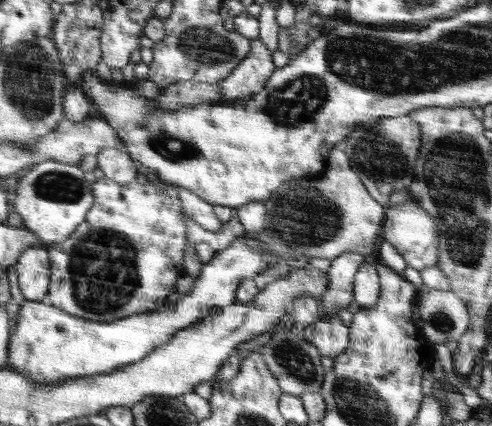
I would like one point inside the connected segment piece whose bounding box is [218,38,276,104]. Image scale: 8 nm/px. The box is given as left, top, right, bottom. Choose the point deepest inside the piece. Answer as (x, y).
(251, 75)

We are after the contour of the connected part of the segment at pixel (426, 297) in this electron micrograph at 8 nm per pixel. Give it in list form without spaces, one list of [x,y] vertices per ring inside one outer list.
[[[424,288],[416,297],[415,318],[424,321],[419,330],[434,344],[457,341],[468,330],[470,317],[466,301],[454,292]]]

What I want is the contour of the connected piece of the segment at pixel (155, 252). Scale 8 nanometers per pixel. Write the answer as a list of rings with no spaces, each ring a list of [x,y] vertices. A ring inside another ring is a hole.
[[[104,177],[98,179],[93,184],[93,194],[98,194],[98,202],[94,202],[94,210],[89,211],[89,215],[77,227],[76,232],[70,234],[65,241],[46,247],[49,251],[49,258],[52,260],[52,281],[49,283],[49,295],[44,298],[44,301],[59,309],[69,311],[74,316],[96,322],[115,321],[122,319],[122,317],[134,316],[136,313],[148,314],[150,311],[158,309],[164,301],[175,295],[177,278],[185,272],[184,265],[182,265],[182,258],[184,258],[184,250],[187,245],[186,226],[183,222],[183,216],[186,216],[186,214],[182,211],[176,188],[167,184],[164,189],[158,189],[152,183],[147,182],[142,185],[138,184],[137,181],[129,183],[128,185],[122,185],[121,183],[113,182],[112,179]]]

